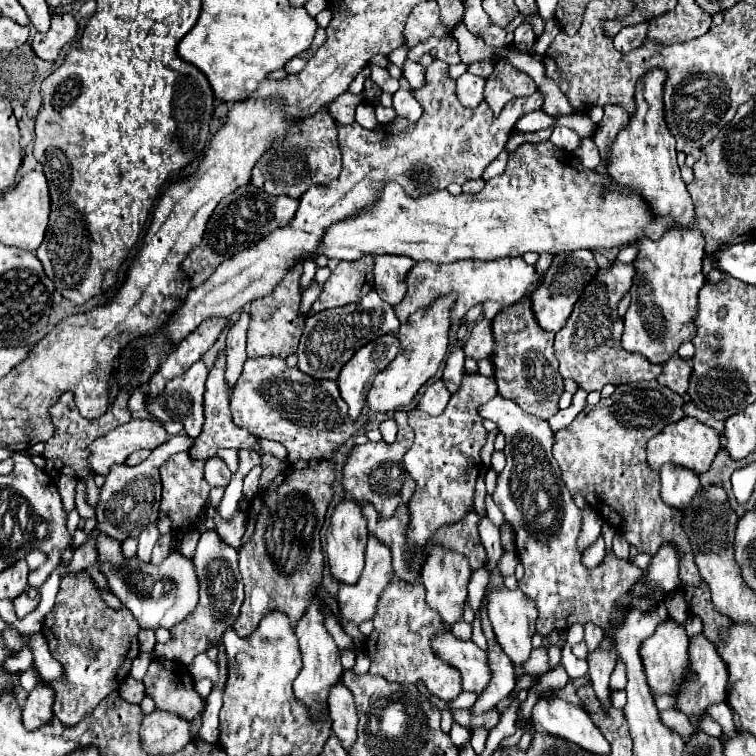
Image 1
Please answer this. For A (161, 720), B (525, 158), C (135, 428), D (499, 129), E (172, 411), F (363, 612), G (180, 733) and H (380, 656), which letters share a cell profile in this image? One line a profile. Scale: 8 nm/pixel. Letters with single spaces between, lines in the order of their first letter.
A G
B
C
D
E
F
H

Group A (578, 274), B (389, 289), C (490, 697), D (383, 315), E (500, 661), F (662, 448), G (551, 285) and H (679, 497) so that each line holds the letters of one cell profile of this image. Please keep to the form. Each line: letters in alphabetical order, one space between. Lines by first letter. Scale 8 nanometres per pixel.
A G
B
C E
D
F
H

